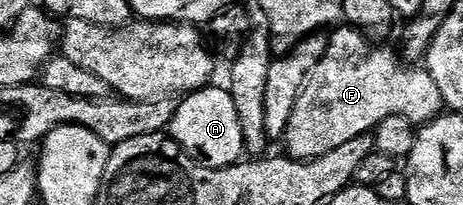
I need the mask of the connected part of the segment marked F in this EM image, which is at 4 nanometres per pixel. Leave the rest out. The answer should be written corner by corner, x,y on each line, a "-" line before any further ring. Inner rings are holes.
344,29
328,35
327,52
309,77
305,91
295,104
295,112
291,112
289,127
283,139
284,153
290,158
296,158
298,162
312,162
327,152
335,152
335,148
343,148
347,140
355,140
376,131
377,125
388,118
405,118
414,127
420,128
441,117
446,109
443,92
439,92
439,84
431,80
428,70
406,64
399,57
398,51
396,54
393,50
385,50
389,48
375,48
374,43
360,30

